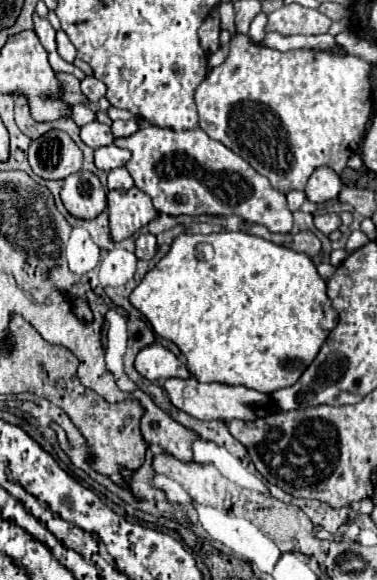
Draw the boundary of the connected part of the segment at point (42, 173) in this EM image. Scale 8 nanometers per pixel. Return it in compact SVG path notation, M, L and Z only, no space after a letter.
M57 129L47 131L29 147L29 165L43 179L65 179L81 169L83 153L75 141Z

